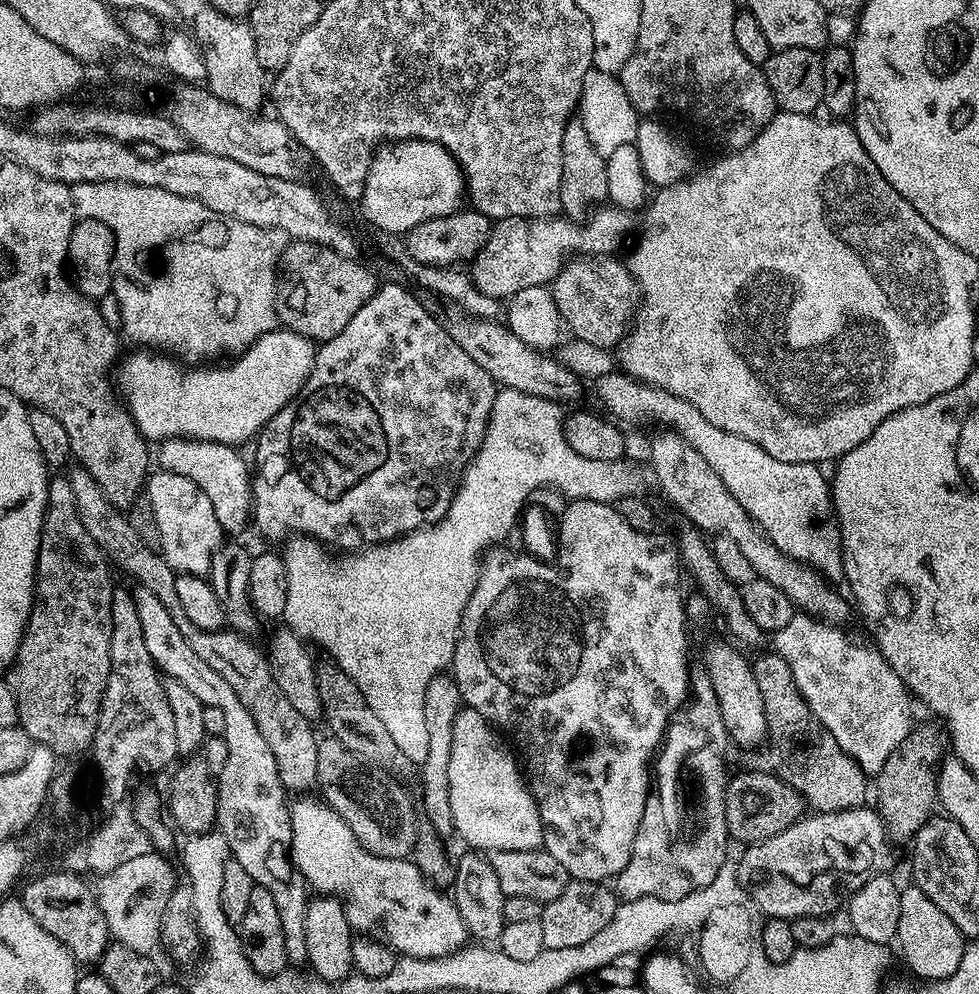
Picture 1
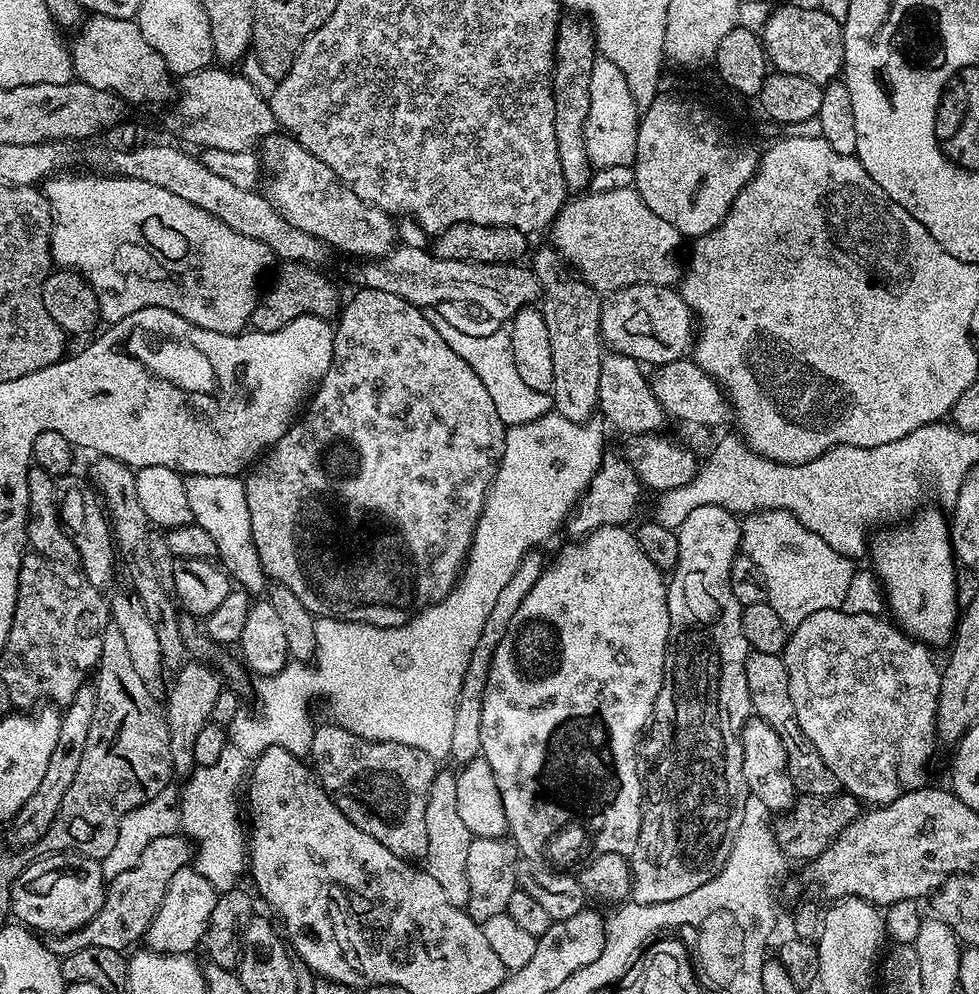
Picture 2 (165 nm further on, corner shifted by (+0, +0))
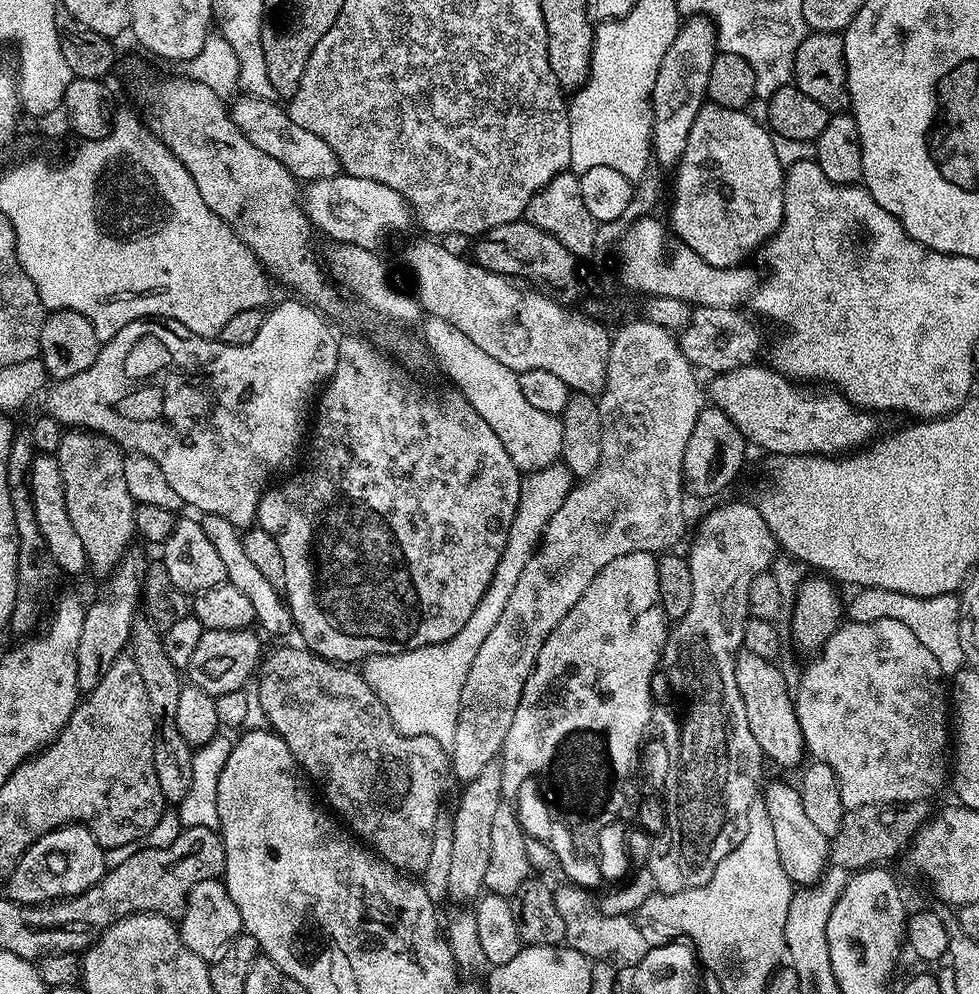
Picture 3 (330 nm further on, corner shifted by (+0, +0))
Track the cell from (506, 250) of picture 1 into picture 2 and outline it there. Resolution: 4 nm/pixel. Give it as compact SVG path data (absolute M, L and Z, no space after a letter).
M635 187L596 190L593 196L584 195L588 194L577 195L580 196L577 200L569 199L560 209L550 225L550 244L591 288L601 294L611 294L619 288L635 284L672 286L677 283L682 268L676 265L676 247L682 243L682 237L674 226L670 226L670 222L662 222L662 218L646 206Z

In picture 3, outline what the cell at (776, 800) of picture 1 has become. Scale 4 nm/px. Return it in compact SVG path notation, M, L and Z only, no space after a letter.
M915 800L913 804L889 806L875 804L862 810L864 824L860 820L845 819L838 833L829 841L829 863L846 871L860 871L887 863L888 859L900 855L911 844L913 836L933 815L933 805L926 800Z

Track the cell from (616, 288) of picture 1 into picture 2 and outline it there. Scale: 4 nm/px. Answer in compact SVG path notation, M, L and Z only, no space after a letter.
M635 284L611 293L600 306L600 338L611 351L639 360L641 365L659 366L685 359L694 344L694 317L675 287L662 284Z

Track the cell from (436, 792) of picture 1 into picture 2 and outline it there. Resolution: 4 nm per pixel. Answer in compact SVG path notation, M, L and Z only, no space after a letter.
M437 771L430 786L430 794L426 804L426 842L427 853L424 856L424 869L430 874L438 886L446 893L446 898L453 904L465 907L469 900L469 882L466 877L467 855L470 854L470 842L474 839L470 830L466 830L466 822L462 822L462 817L458 815L458 786L456 776L453 773Z

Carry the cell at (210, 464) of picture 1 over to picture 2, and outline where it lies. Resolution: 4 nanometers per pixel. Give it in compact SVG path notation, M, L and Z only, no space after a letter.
M188 476L185 479L186 496L190 498L190 508L195 524L210 538L214 538L217 551L222 556L222 567L241 589L256 586L263 589L266 584L264 567L254 546L254 534L250 530L250 506L246 506L244 480L240 476Z

